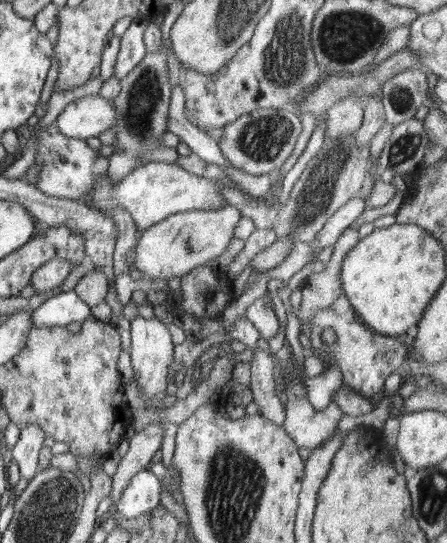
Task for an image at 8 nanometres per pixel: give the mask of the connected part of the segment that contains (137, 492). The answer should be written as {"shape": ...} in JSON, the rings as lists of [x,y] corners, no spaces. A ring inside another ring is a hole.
{"shape":[[[147,468],[141,470],[125,486],[120,500],[115,505],[113,514],[127,519],[138,519],[160,504],[162,482]]]}

